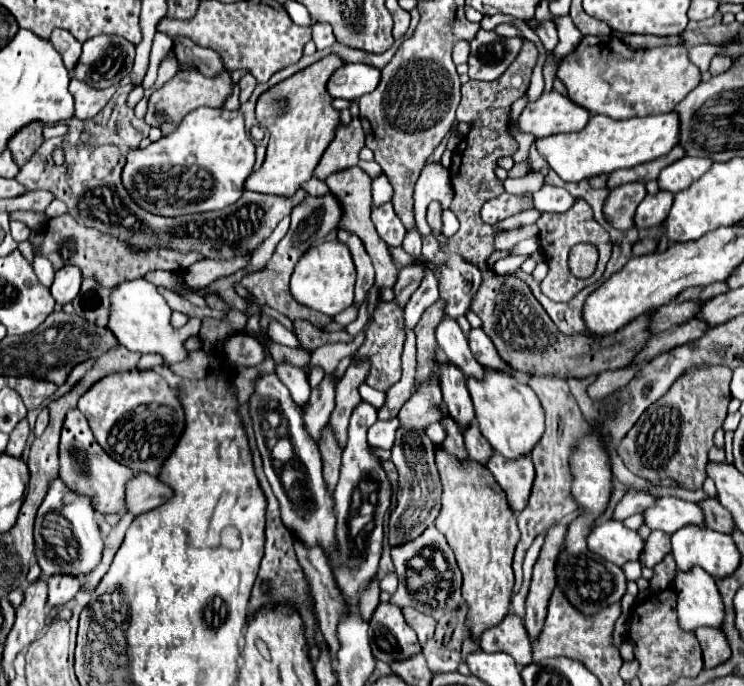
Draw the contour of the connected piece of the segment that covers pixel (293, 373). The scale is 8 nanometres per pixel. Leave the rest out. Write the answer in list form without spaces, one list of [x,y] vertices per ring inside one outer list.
[[[283,360],[283,362],[279,362],[275,366],[275,374],[289,388],[289,392],[291,392],[291,396],[293,396],[293,400],[297,404],[305,404],[309,400],[311,388],[309,388],[307,376],[305,376],[305,372],[301,368],[297,368],[297,366],[289,364],[287,360]]]

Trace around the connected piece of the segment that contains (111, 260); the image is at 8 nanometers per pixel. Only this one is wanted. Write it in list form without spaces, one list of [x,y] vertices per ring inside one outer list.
[[[69,214],[57,216],[47,220],[45,228],[43,228],[43,242],[37,248],[37,254],[45,256],[55,270],[63,268],[63,266],[77,266],[85,278],[93,278],[99,280],[99,284],[103,284],[105,288],[115,288],[117,284],[125,282],[125,280],[133,280],[139,276],[145,276],[149,270],[169,270],[169,272],[185,272],[189,264],[201,260],[203,256],[199,254],[177,254],[171,250],[149,250],[149,252],[131,252],[123,242],[119,242],[113,236],[101,234],[95,228],[87,228],[77,224]]]

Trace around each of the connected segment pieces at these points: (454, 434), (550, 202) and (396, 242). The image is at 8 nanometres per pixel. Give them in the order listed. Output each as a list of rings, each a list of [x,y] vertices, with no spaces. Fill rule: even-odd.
[[[443,416],[443,420],[439,420],[443,426],[445,426],[445,432],[447,432],[447,438],[443,440],[443,448],[451,454],[455,454],[457,458],[465,460],[467,458],[467,450],[465,450],[465,444],[463,444],[463,436],[461,436],[461,430],[459,430],[459,424],[455,424],[455,420],[451,420],[451,416]]]
[[[545,184],[541,190],[533,194],[535,208],[541,212],[565,212],[573,204],[573,196],[565,188]]]
[[[391,202],[375,206],[371,212],[371,220],[377,228],[377,234],[387,242],[387,246],[401,246],[401,242],[405,238],[405,228],[403,228],[399,216],[395,216]]]

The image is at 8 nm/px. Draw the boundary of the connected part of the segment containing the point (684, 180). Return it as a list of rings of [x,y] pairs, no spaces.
[[[685,156],[677,162],[673,162],[671,166],[663,168],[657,182],[661,190],[669,190],[669,192],[681,192],[685,188],[689,188],[695,180],[699,180],[709,168],[713,166],[711,160],[707,160],[707,156]]]

